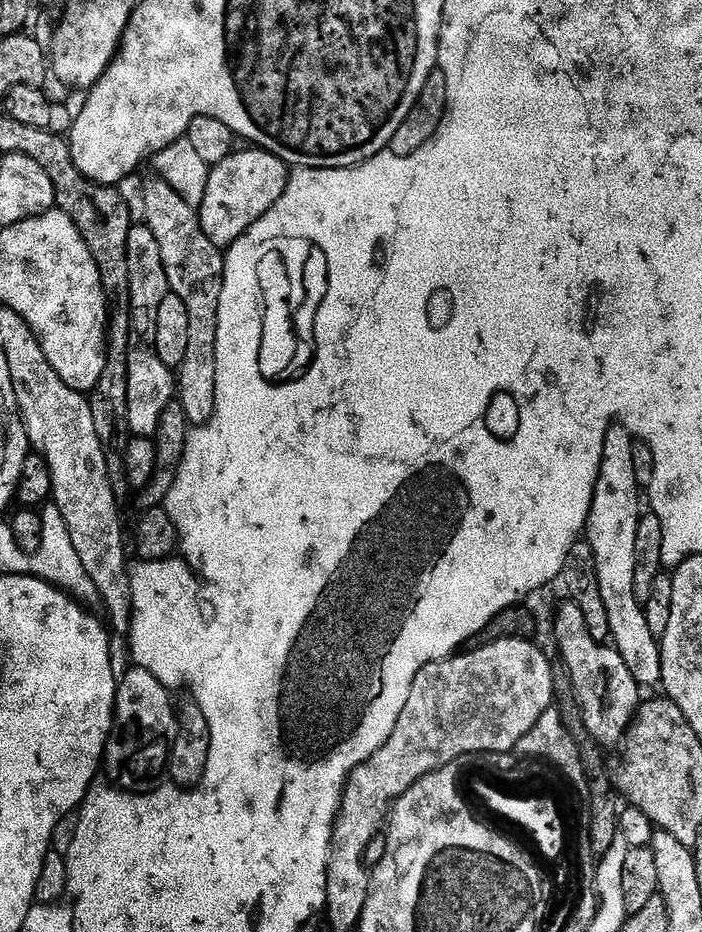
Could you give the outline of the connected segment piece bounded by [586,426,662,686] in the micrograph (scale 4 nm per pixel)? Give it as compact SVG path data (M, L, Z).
M612 426L604 438L604 453L600 463L600 477L594 490L592 509L588 515L586 539L596 556L596 573L598 586L602 590L602 602L606 602L606 615L610 617L610 637L615 651L620 653L626 662L630 674L634 674L637 684L661 683L662 662L660 661L660 642L658 637L650 634L650 626L646 626L646 614L643 607L634 598L634 538L638 534L638 526L642 509L640 495L642 489L634 474L632 435L619 426Z

